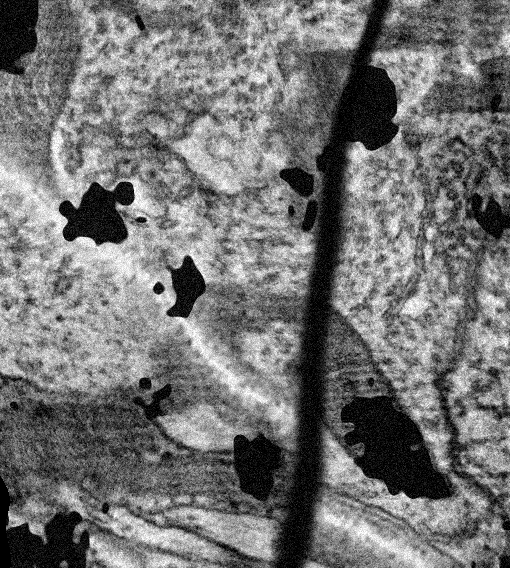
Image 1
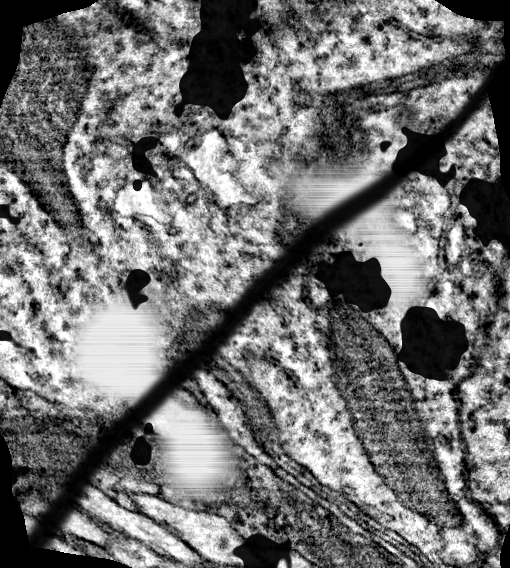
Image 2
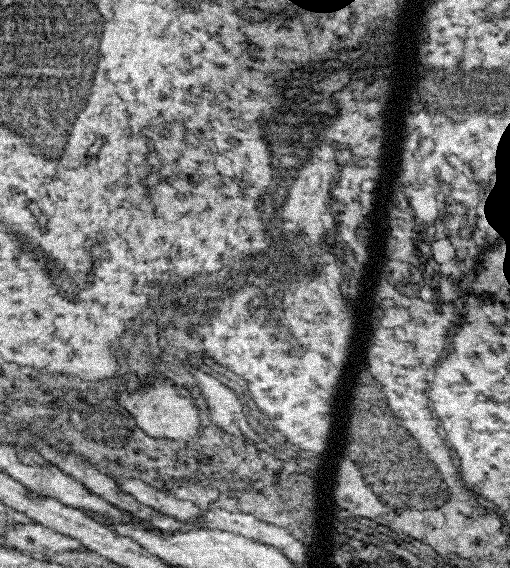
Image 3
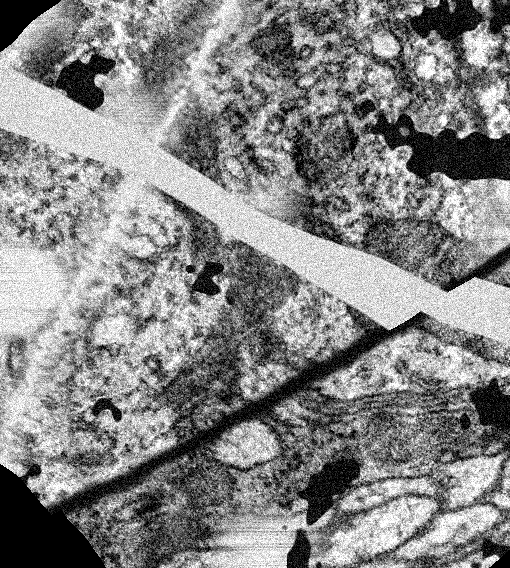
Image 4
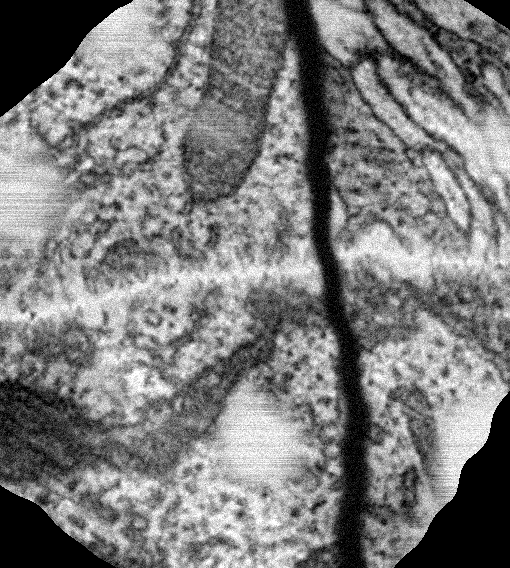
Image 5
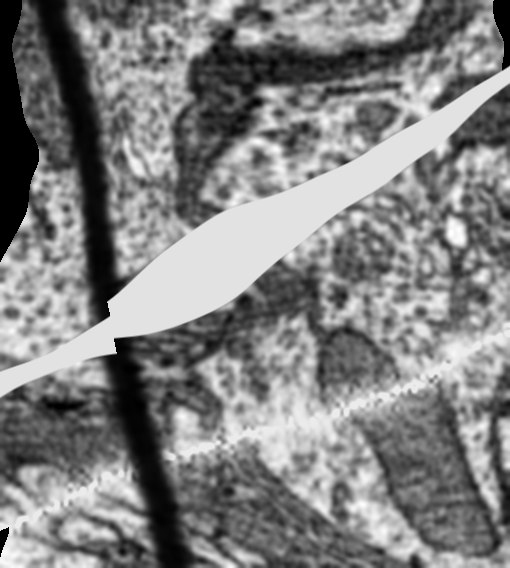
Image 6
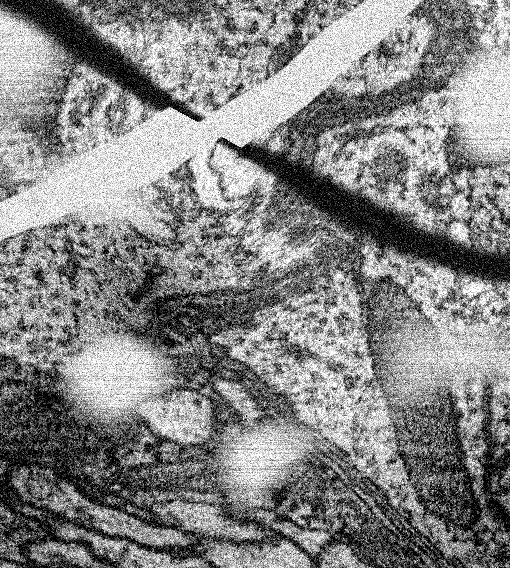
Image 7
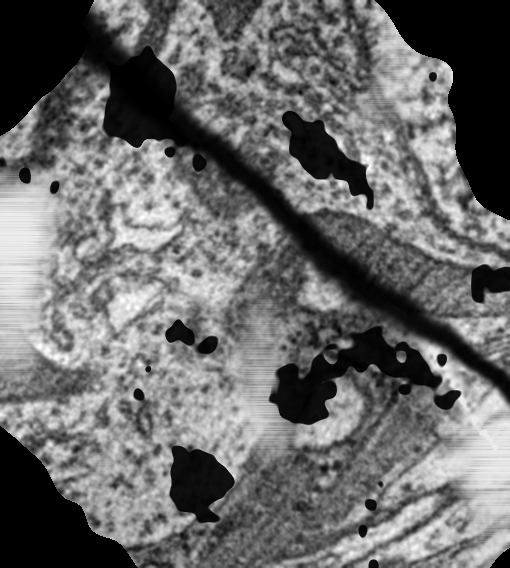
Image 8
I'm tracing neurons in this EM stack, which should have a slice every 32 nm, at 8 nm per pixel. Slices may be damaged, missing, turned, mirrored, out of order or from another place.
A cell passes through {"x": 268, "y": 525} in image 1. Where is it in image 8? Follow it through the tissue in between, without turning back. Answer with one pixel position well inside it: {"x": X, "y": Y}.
{"x": 445, "y": 463}

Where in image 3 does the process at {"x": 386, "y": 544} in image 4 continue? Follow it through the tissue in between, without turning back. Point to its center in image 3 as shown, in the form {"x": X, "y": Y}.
{"x": 216, "y": 553}

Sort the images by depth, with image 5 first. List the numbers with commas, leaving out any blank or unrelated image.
5, 3, 4, 6, 7, 8, 1, 2

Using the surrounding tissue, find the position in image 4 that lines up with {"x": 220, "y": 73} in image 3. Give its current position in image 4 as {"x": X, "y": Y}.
{"x": 78, "y": 181}

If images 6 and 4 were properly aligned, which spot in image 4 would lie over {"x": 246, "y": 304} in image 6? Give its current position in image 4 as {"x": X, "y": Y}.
{"x": 242, "y": 301}

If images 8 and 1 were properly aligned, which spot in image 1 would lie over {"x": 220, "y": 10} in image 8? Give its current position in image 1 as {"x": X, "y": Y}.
{"x": 442, "y": 85}

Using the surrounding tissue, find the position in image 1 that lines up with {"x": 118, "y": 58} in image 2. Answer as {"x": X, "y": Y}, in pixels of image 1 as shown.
{"x": 101, "y": 38}

